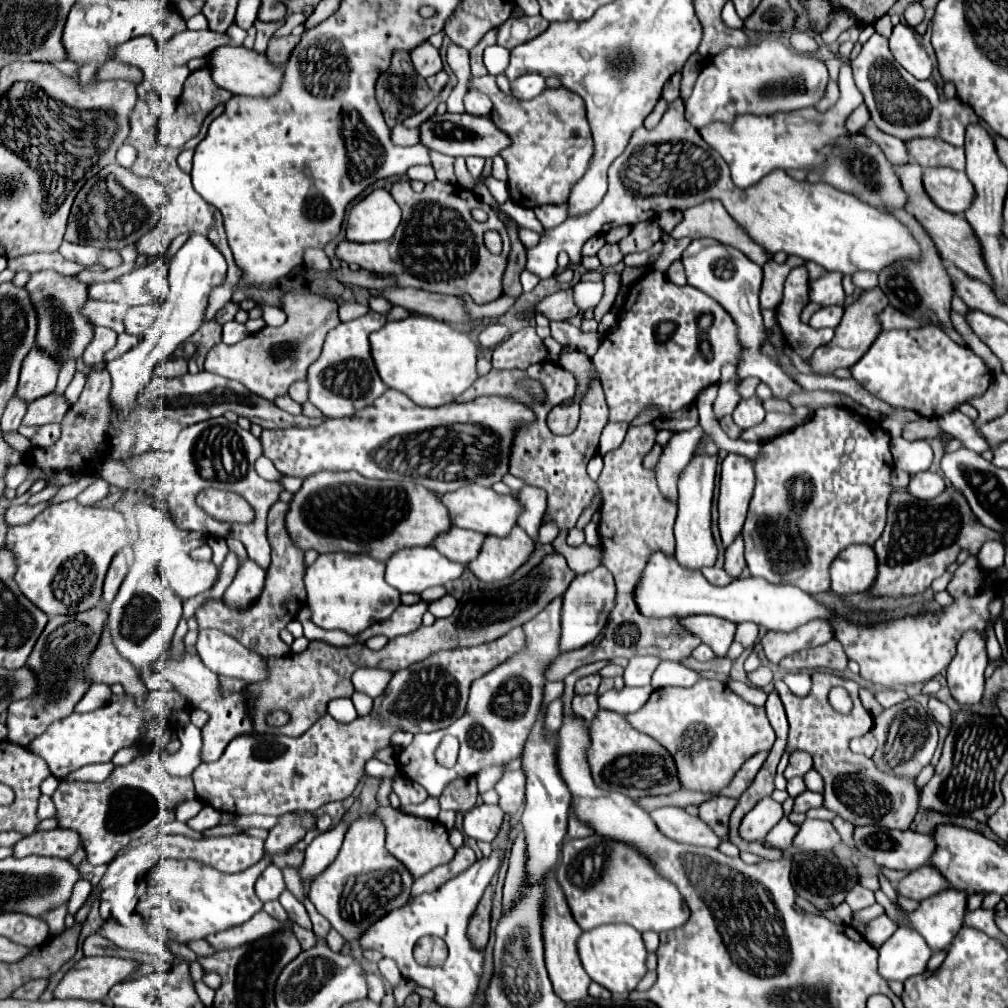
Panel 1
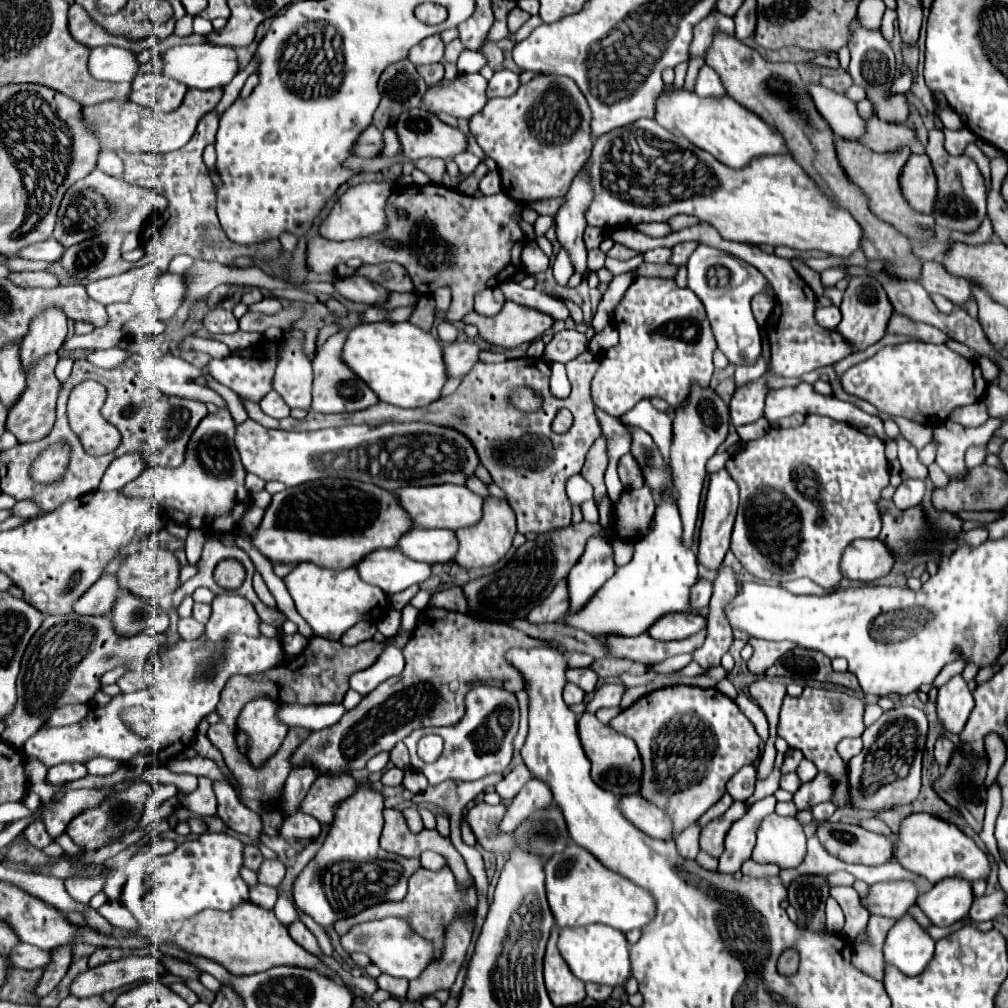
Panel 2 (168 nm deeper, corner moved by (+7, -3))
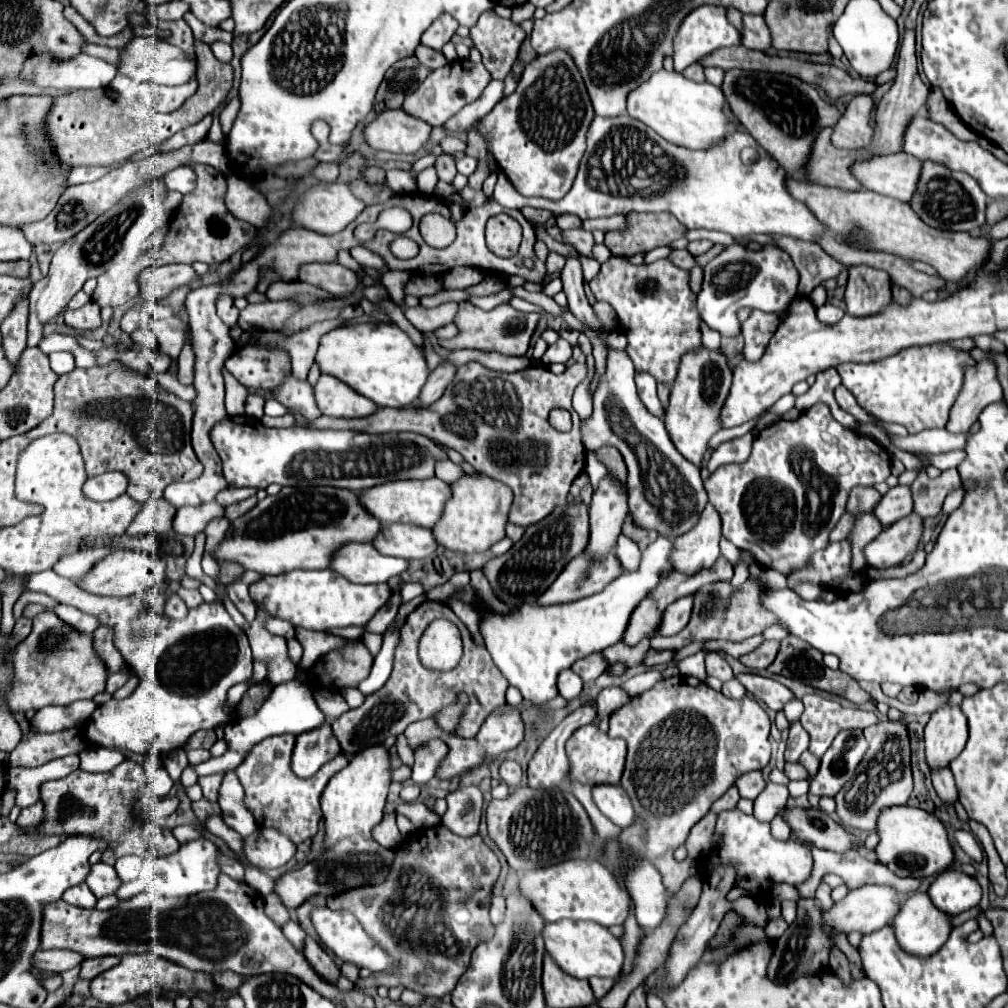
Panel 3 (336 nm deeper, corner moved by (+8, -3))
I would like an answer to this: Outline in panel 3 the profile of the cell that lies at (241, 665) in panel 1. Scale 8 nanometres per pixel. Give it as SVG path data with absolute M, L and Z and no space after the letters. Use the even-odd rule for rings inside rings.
M169 595L165 601L165 615L171 619L183 619L187 615L187 605L183 603L183 599L179 599L179 595Z

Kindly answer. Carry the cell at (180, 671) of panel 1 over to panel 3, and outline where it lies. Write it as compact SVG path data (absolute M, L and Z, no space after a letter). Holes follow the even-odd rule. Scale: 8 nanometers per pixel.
M43 611L33 619L33 631L11 653L11 669L13 681L5 693L5 701L13 712L93 699L103 691L107 673L103 661L95 655L93 639L65 625L57 615L53 615L53 611Z

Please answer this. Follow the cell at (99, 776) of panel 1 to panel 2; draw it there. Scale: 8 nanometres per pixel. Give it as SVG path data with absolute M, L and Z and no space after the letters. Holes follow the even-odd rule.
M94 759L86 767L90 775L112 775L120 767L120 763L114 759Z

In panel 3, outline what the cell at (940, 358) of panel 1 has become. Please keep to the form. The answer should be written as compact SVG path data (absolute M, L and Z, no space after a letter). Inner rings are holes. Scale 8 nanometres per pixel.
M947 343L925 347L907 347L897 355L873 363L843 363L837 367L843 385L855 395L857 403L885 423L899 423L909 433L931 427L945 427L949 409L961 391L963 363L975 365L969 351L955 349Z

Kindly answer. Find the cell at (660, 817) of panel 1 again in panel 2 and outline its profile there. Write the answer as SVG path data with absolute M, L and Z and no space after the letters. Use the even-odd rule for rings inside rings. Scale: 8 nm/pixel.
M624 795L620 799L620 811L628 817L640 831L654 839L670 839L674 837L672 819L668 819L666 811L660 811L654 803L648 803L642 795Z

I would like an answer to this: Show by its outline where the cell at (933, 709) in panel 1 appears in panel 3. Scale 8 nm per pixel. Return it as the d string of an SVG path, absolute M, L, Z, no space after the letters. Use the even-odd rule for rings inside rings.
M941 769L941 771L933 771L933 787L937 791L937 795L943 799L943 803L955 805L957 803L957 787L953 781L953 775L949 769Z

